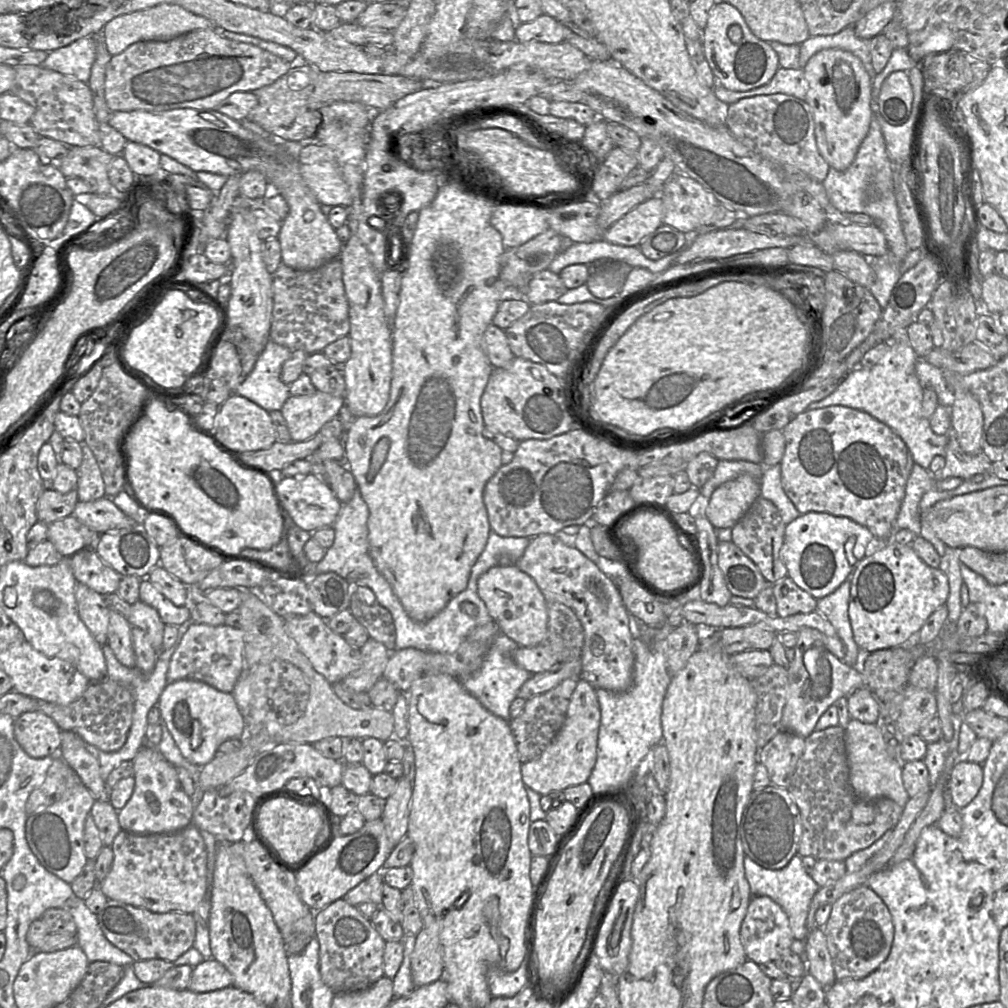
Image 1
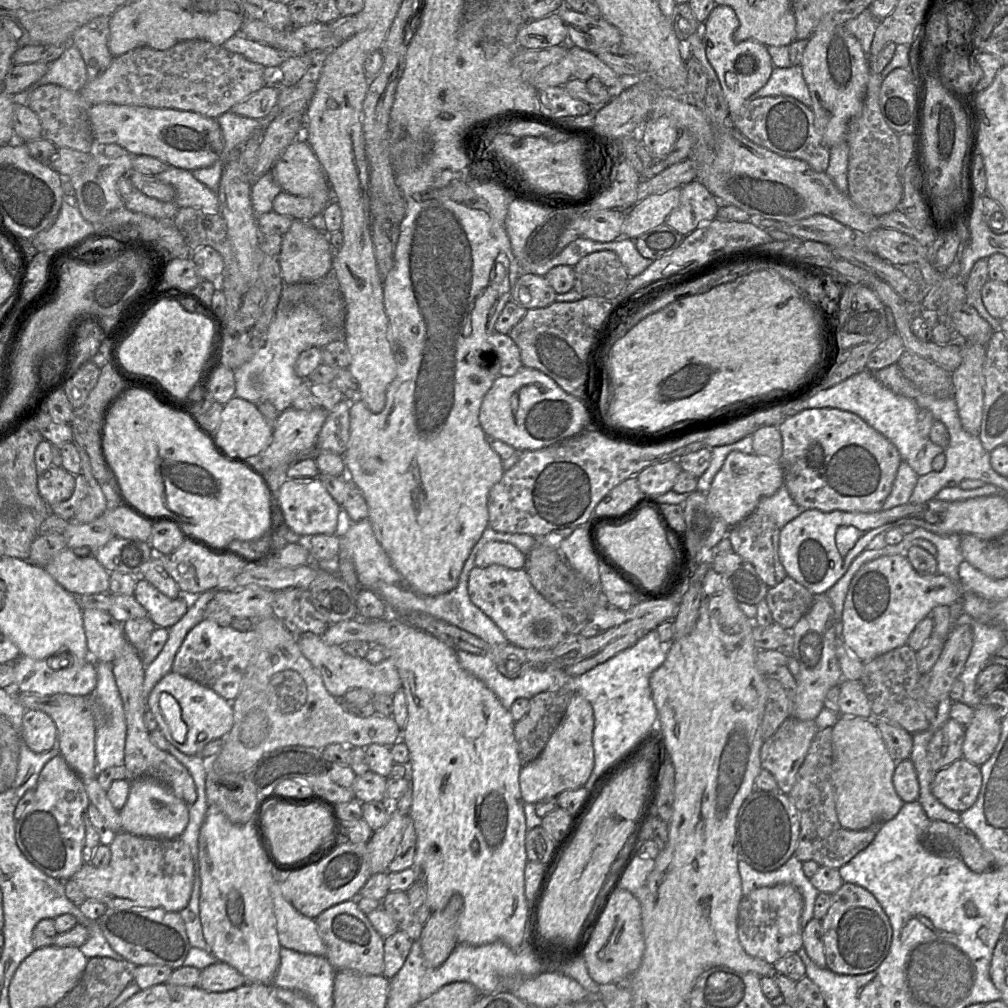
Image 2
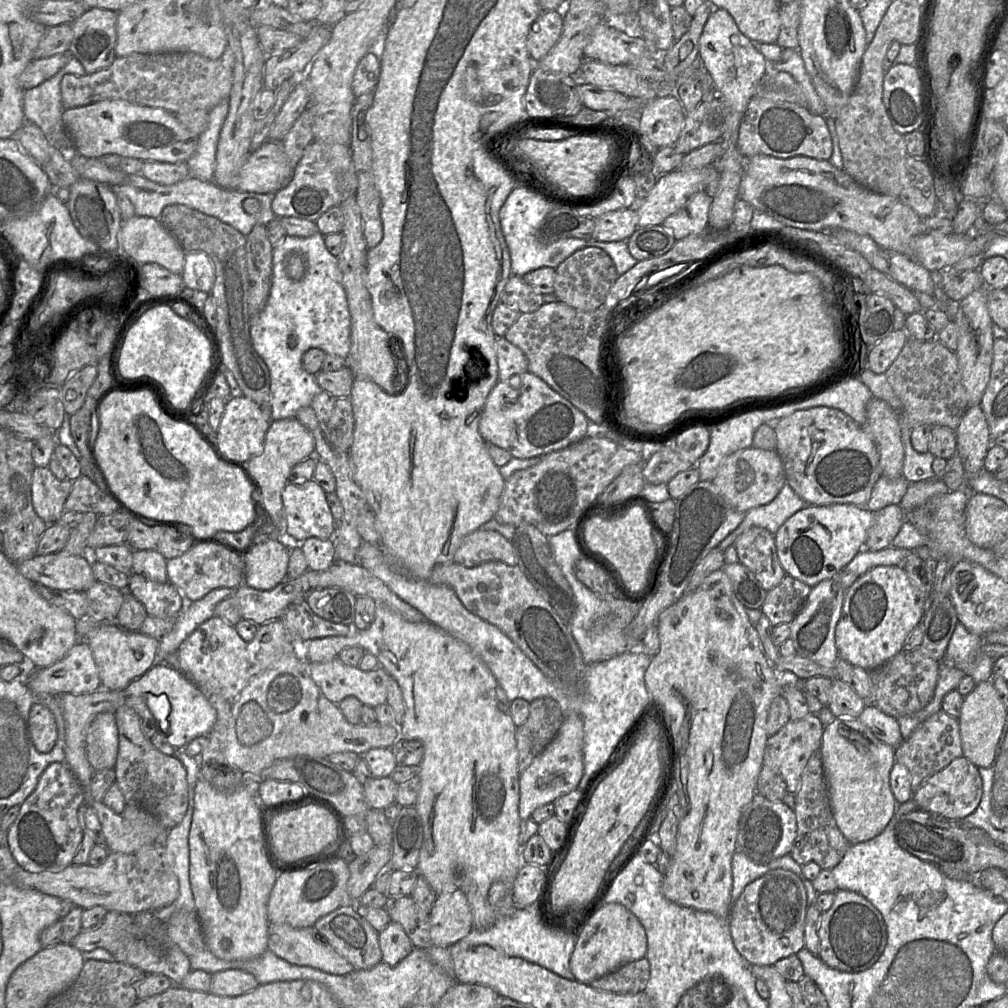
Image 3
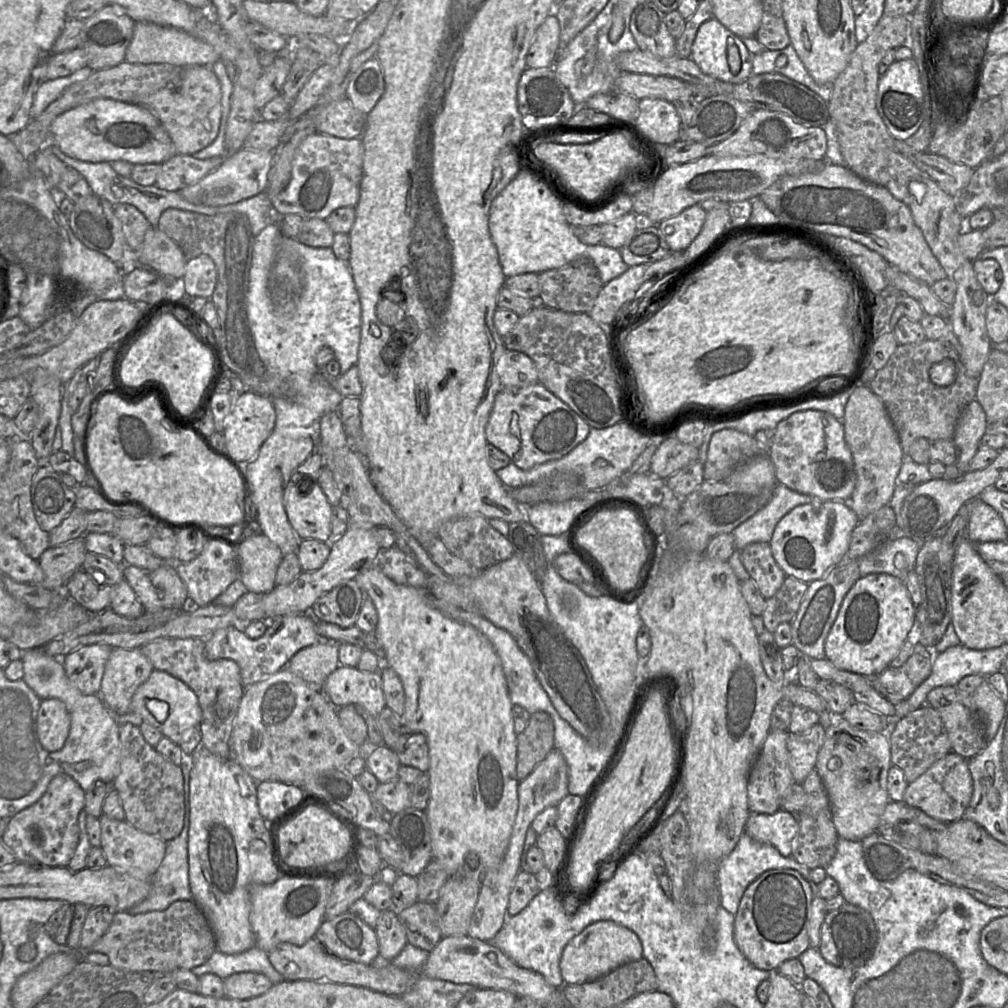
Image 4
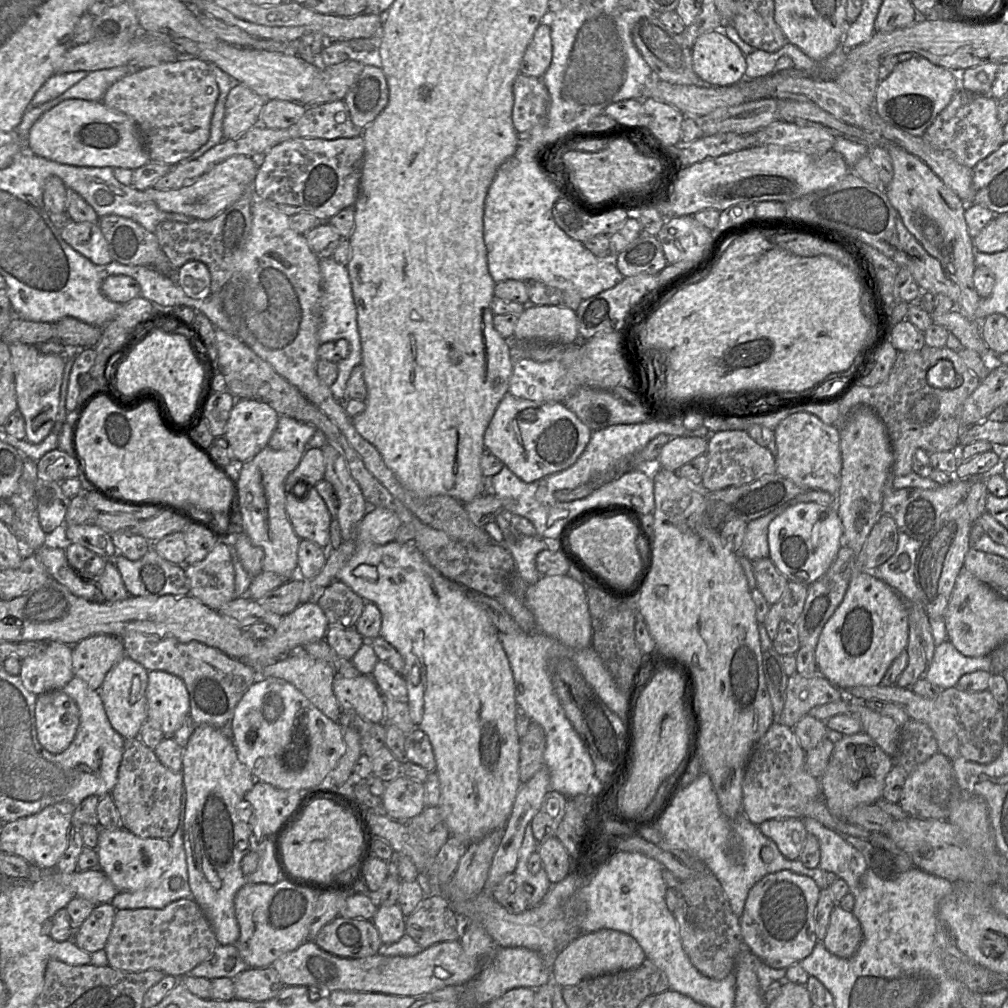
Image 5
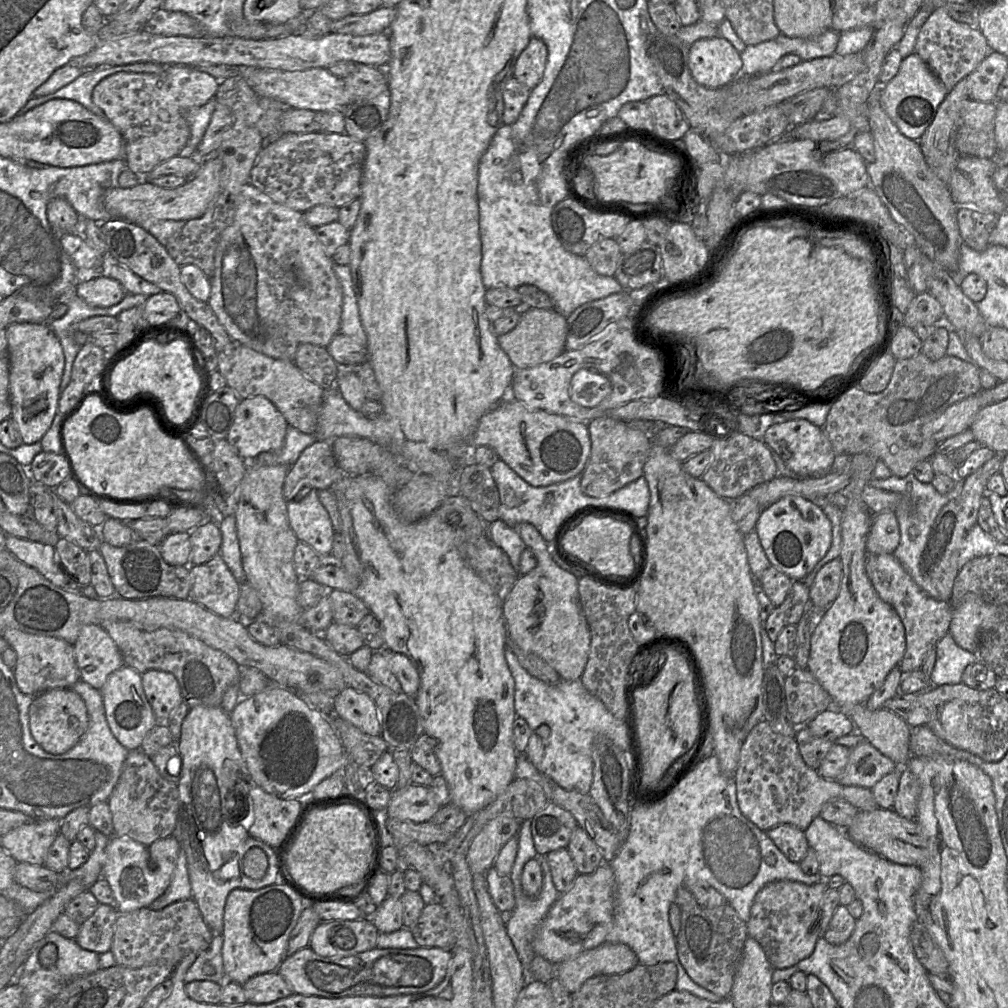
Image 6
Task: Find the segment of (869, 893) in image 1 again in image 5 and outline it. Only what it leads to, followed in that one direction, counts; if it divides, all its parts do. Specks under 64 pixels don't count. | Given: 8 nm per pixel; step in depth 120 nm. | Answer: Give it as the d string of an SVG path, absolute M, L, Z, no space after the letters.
M837 904L830 914L823 939L826 949L840 958L850 958L858 951L862 940L863 931L859 920L852 911L846 911Z

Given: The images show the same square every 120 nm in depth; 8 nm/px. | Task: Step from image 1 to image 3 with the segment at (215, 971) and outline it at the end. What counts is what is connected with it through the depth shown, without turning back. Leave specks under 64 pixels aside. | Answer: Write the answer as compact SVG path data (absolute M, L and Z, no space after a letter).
M228 969L212 974L210 992L223 997L236 997L254 990L258 985L252 974Z

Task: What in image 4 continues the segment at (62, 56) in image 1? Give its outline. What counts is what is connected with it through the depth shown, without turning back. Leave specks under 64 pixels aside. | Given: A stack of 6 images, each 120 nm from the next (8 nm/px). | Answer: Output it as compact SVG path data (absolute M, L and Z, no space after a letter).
M89 67L81 68L69 76L42 81L38 86L31 108L31 119L37 118L70 85L87 79L94 71Z

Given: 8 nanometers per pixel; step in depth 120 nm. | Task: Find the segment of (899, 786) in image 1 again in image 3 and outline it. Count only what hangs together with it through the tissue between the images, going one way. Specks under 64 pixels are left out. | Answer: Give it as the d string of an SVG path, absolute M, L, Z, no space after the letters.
M841 716L824 727L820 752L833 817L843 836L856 845L880 835L899 805L890 787L895 749L877 739L858 718Z

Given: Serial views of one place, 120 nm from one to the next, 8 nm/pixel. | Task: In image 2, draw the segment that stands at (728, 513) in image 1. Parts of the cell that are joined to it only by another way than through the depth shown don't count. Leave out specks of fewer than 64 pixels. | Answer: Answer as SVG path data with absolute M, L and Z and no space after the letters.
M734 450L728 454L715 475L706 494L707 501L711 510L732 527L753 513L763 497L773 495L783 484L784 476L780 461Z

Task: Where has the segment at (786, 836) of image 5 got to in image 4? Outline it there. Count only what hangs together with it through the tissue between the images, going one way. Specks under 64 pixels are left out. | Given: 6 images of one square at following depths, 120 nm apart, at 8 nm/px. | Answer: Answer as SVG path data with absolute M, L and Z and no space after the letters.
M779 809L773 814L750 813L744 832L758 842L774 846L782 856L790 857L798 830L798 814Z

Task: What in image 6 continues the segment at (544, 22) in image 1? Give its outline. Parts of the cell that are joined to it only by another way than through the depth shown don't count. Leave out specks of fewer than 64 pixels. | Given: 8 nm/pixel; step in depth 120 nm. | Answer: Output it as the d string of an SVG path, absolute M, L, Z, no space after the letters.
M531 36L527 46L516 59L512 77L533 89L541 80L547 60L547 48L538 37Z

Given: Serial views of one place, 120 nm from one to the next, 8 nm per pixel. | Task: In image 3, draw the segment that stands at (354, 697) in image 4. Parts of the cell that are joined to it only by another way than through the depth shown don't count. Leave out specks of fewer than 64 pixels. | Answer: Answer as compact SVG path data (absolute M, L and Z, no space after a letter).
M336 657L326 662L308 662L308 672L323 695L334 704L338 705L349 696L356 697L363 705L372 708L387 703L388 681L391 677L381 666L370 671L362 671L358 667L345 664Z

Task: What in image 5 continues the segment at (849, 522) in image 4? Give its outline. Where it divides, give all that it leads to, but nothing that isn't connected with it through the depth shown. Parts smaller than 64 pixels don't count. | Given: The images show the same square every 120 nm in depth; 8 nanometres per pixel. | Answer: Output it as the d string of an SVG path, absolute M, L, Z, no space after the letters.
M790 504L768 527L769 558L788 581L809 586L829 570L842 546L843 526L835 506Z

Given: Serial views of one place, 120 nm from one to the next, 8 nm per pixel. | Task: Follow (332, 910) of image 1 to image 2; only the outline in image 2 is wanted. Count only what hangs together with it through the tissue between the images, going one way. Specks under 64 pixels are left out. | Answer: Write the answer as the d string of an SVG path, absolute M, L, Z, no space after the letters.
M357 899L336 904L315 919L318 933L326 946L326 959L336 971L352 971L363 975L382 975L384 970L384 938L374 929L357 905Z

